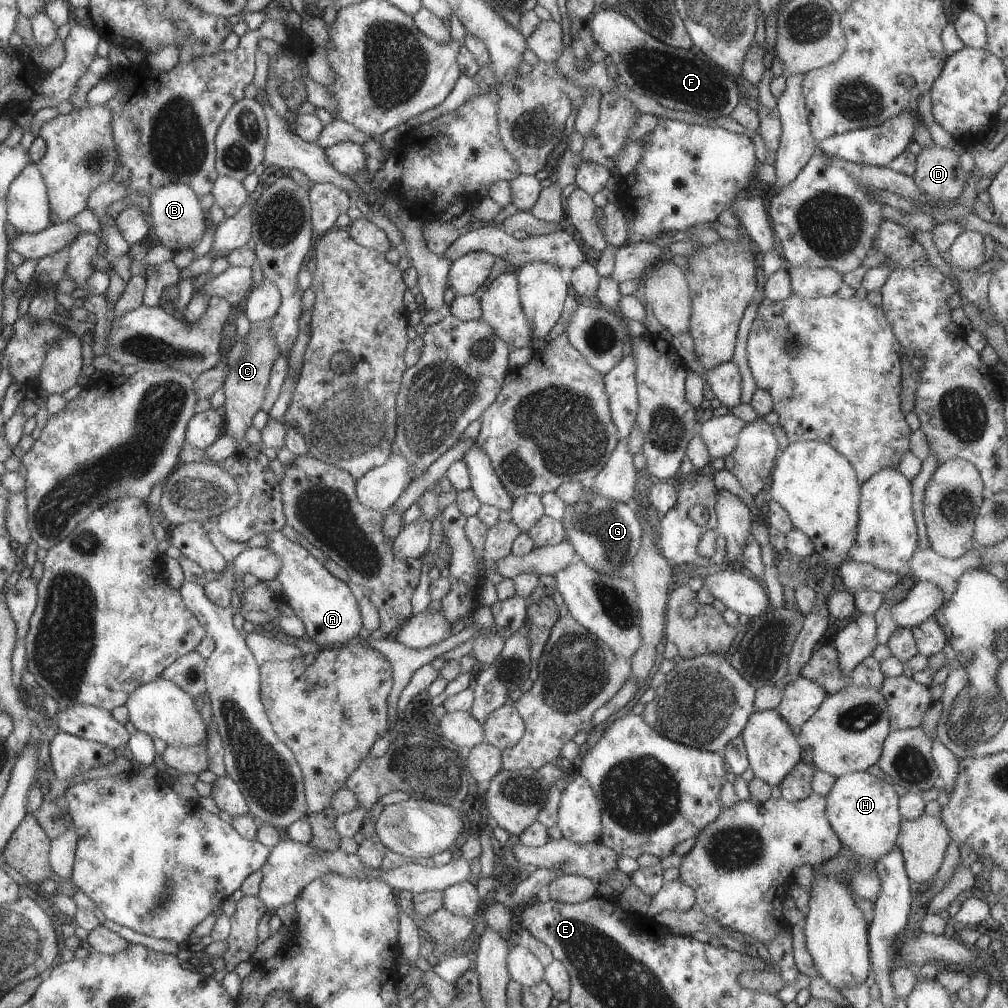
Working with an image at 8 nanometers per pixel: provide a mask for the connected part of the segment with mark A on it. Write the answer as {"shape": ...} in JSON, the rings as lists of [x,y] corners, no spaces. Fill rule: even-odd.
{"shape":[[[281,531],[267,532],[265,548],[281,560],[277,580],[281,584],[280,597],[291,607],[303,624],[305,638],[321,647],[335,647],[357,638],[361,630],[361,616],[357,597],[349,590],[346,581],[331,576],[329,571],[299,543],[285,538]]]}

